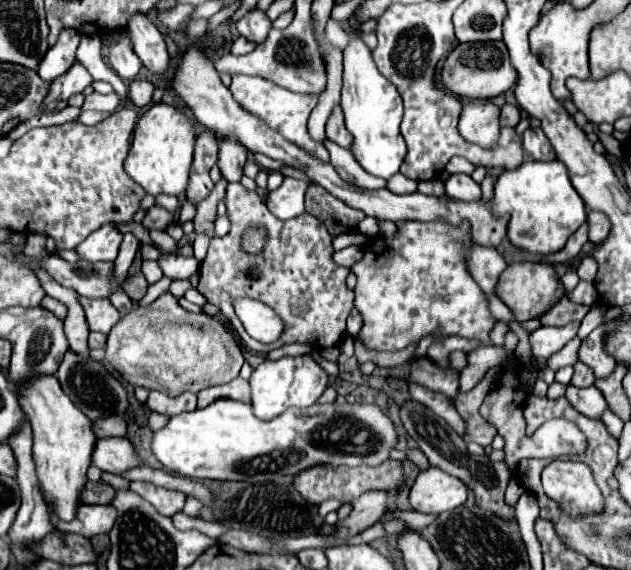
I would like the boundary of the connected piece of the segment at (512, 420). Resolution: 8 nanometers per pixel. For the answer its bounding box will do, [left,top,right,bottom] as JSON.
[480,357,586,469]

